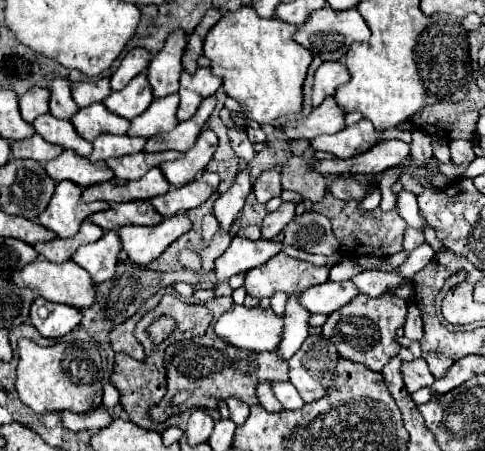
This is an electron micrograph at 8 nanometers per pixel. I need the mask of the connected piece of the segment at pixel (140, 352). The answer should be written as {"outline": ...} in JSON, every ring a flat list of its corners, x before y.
{"outline":[[144,309,138,311,136,315,132,315,128,321,124,321,122,325,118,325,116,329,112,329,110,333,110,343,112,343,112,349,116,353,126,353,126,355,132,355,132,359,138,359,138,361,144,361,146,359,146,353,144,353,144,347,140,345,140,341,136,341,134,337,134,327,138,323,138,319,144,315]]}

